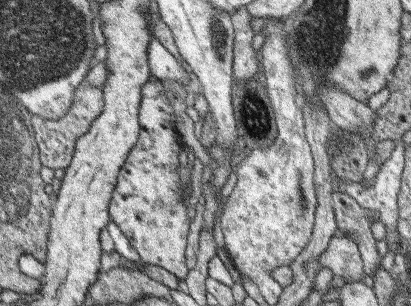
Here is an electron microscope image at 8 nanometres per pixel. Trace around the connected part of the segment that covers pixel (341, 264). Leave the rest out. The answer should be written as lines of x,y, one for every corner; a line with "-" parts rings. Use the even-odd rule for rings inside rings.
332,236
317,257
321,268
328,268
332,274
342,276
346,284
360,281
362,278
362,257
358,256
353,240

